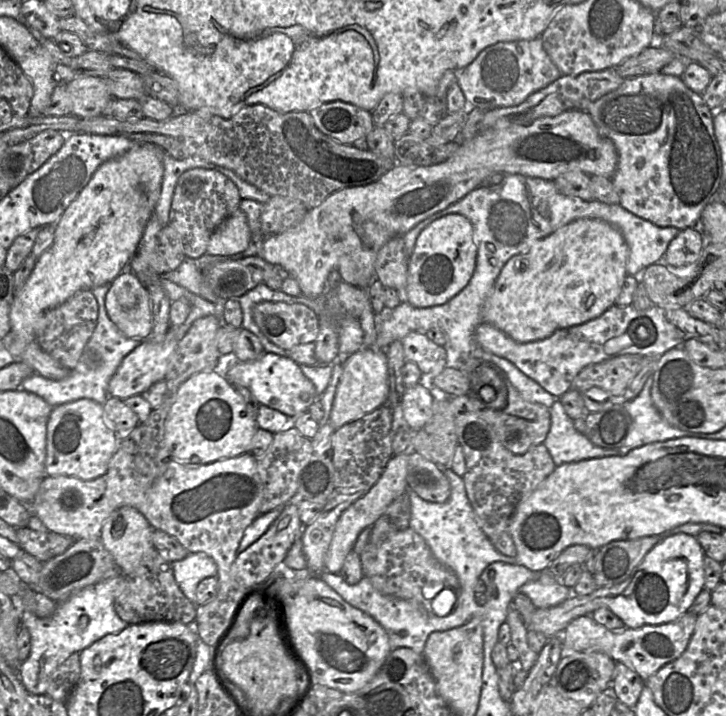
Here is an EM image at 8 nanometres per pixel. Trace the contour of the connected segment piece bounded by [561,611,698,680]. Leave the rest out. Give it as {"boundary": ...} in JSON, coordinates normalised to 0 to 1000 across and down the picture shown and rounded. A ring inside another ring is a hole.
{"boundary":[[[946,853],[931,866],[908,873],[888,873],[877,878],[860,877],[840,881],[821,870],[813,859],[788,866],[775,883],[773,918],[793,911],[824,909],[837,915],[876,937],[886,950],[891,950],[915,929],[934,920],[945,908],[957,880],[960,858]]]}

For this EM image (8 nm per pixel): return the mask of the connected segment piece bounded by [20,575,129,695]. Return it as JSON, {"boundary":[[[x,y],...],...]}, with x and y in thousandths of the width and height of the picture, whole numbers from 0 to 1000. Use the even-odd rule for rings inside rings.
{"boundary":[[[164,803],[118,820],[81,845],[67,862],[55,863],[41,853],[33,853],[29,876],[36,876],[41,884],[43,908],[29,927],[28,948],[37,965],[50,971],[62,969],[72,940],[99,912],[110,912],[145,887],[167,883],[178,873],[163,860],[157,849],[157,838],[174,814],[174,804]],[[113,860],[121,863],[117,877],[109,874]]]}

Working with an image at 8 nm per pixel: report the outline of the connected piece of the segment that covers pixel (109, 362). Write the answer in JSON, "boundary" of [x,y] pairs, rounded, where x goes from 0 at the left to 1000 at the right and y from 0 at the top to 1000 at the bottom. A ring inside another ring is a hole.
{"boundary":[[[150,397],[125,405],[135,423],[134,453],[105,513],[85,531],[66,529],[47,520],[30,532],[29,542],[32,545],[52,552],[72,568],[116,556],[125,557],[139,566],[145,563],[150,554],[149,535],[152,529],[169,500],[187,486],[194,476],[171,469],[150,446],[145,432],[145,413],[149,405]]]}

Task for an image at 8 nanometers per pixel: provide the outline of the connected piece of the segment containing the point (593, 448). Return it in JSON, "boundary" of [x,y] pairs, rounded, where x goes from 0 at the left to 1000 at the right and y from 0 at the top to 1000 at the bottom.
{"boundary":[[[764,557],[758,571],[758,598],[749,620],[766,651],[835,637],[858,637],[850,626],[829,626],[796,603],[773,561]]]}

